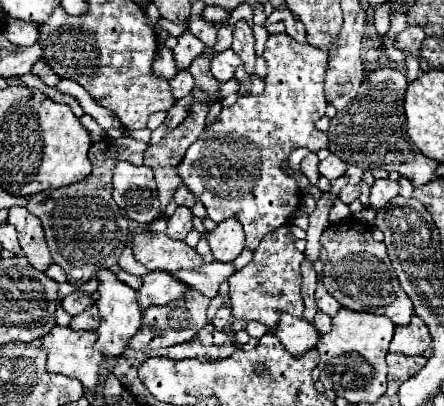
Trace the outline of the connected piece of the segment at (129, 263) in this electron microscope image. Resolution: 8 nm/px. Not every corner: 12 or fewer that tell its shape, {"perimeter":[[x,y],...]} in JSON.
{"perimeter":[[130,245],[122,251],[118,265],[132,275],[146,275],[148,269],[132,257]]}

